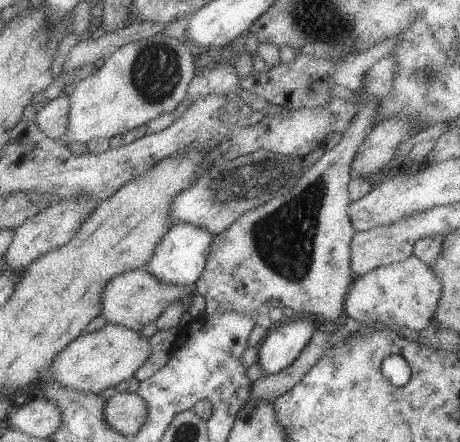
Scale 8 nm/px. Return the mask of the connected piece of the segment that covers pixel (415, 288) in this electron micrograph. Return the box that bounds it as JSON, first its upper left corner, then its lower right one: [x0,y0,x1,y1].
[345,254,443,332]

